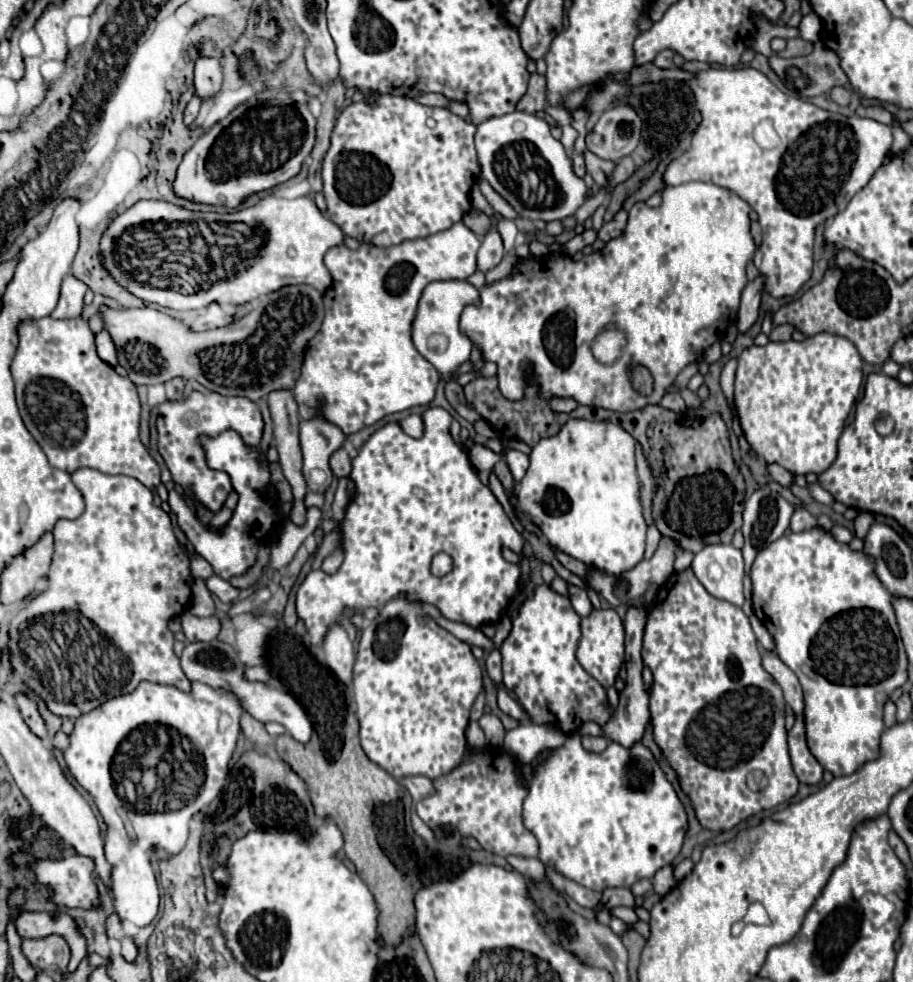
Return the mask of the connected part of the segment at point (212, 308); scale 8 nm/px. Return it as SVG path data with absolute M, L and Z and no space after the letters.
M210 304L206 314L196 318L192 322L192 330L212 330L212 328L222 328L222 326L228 326L236 320L236 312L228 312L224 310L220 304Z

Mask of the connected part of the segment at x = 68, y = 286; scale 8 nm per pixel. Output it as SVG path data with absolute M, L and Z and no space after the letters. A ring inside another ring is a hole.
M68 274L62 280L62 290L60 290L60 300L50 314L52 318L78 318L84 308L84 294L86 294L86 284Z

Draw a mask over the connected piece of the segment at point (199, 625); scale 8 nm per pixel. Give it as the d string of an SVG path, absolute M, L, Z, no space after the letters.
M184 612L180 616L182 620L182 630L188 642L210 642L218 636L222 620L218 616L208 616L208 618L198 618L190 612Z

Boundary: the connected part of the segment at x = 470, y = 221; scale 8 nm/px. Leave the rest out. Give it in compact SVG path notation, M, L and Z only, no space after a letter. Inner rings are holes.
M476 208L468 210L468 212L464 214L462 222L464 222L464 224L466 224L474 234L486 234L486 232L490 230L490 226L492 226L490 218L488 218L484 212L476 210Z

